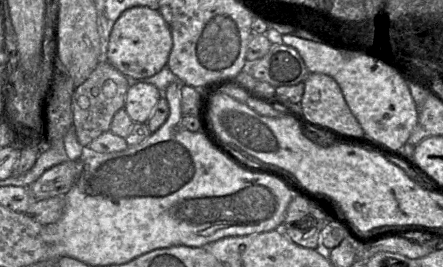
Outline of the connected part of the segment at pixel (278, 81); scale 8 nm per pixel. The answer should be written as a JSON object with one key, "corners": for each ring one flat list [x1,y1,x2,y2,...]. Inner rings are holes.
{"corners":[[274,42,262,58,247,62,245,70,276,88,301,83,310,74,298,51,282,42]]}

